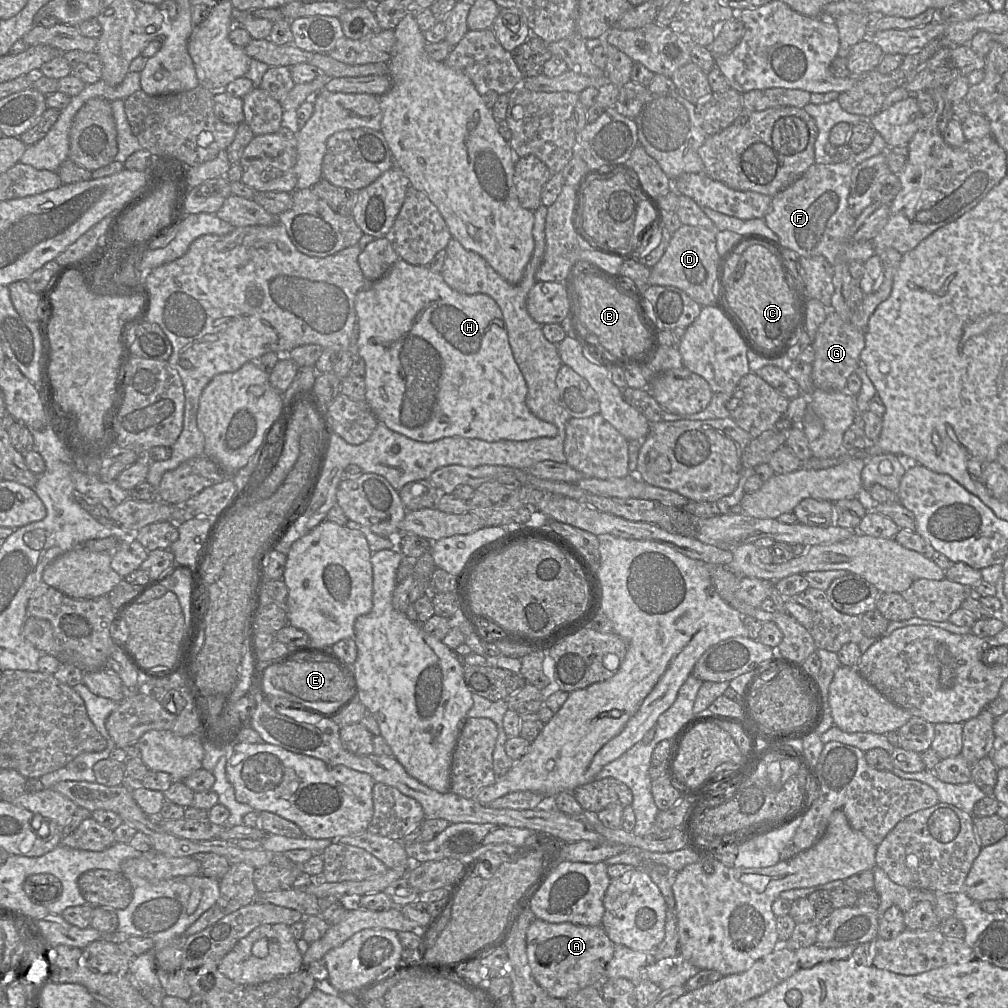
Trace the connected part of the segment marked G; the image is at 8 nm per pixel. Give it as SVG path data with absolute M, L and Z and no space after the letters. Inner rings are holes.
M893 248L876 251L875 254L879 255L884 271L884 279L879 289L870 294L864 294L862 303L852 311L850 320L844 320L832 307L828 308L829 313L825 321L819 326L811 342L815 353L815 359L812 363L812 376L814 388L816 389L827 392L847 391L848 377L861 365L860 354L865 347L865 332L869 318L877 306L889 297L895 272L903 257L903 254Z

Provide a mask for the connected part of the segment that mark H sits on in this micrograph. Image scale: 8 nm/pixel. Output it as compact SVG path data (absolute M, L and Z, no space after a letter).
M403 259L396 261L379 280L361 290L356 299L357 353L365 361L365 401L377 417L390 430L412 440L433 442L445 437L460 436L487 442L500 440L523 441L539 437L556 436L557 427L537 418L526 405L527 384L520 371L508 339L503 314L496 301L487 294L462 294L452 289L440 273L432 272L428 266L413 265Z

